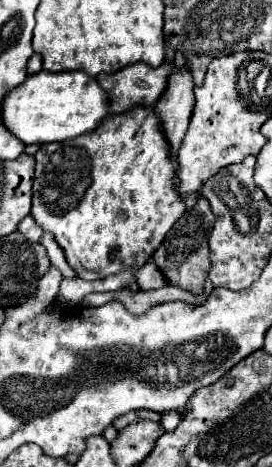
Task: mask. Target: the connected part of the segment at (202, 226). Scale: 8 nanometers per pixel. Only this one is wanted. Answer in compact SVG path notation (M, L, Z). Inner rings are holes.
M199 195L197 203L179 217L179 221L171 227L167 233L163 245L153 253L153 261L161 269L161 273L169 279L169 283L179 285L181 289L187 289L191 293L203 293L203 285L207 279L207 273L211 269L211 259L209 259L209 237L215 225L215 215L209 207L209 201Z

